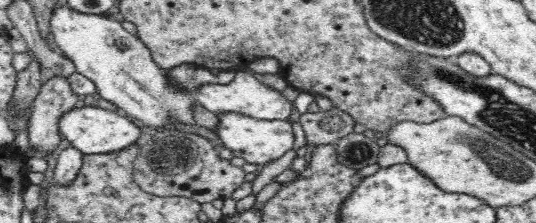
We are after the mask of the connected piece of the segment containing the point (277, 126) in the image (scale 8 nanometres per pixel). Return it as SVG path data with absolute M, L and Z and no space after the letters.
M221 111L215 114L219 118L219 123L215 129L211 130L217 135L219 147L229 149L235 157L243 157L245 163L267 164L279 159L293 147L295 135L287 120L255 119L234 111Z

